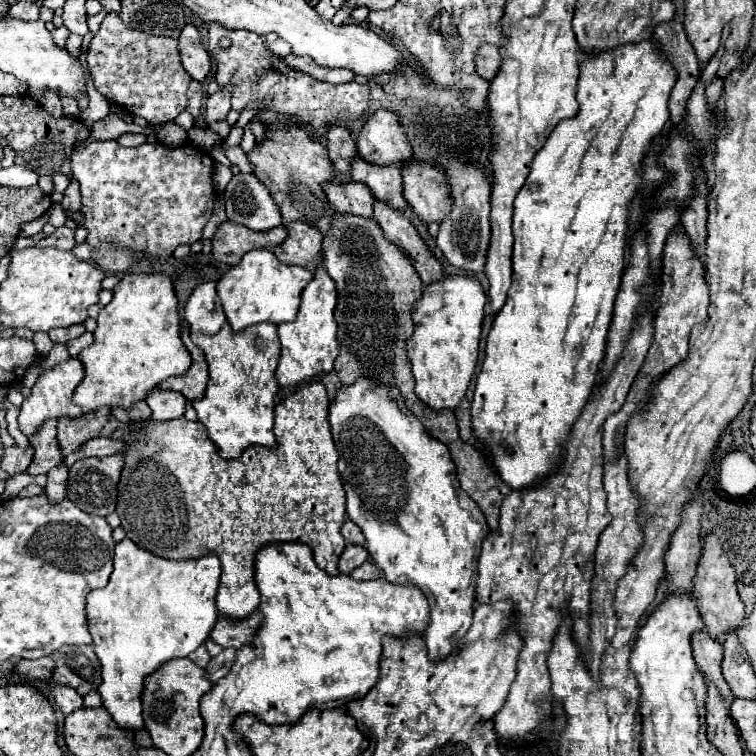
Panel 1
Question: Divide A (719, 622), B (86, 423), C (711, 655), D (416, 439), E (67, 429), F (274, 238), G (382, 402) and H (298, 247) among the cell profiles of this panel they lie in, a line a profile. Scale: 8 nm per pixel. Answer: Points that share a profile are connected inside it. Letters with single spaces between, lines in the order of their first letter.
A
B E
C
D G
F
H

